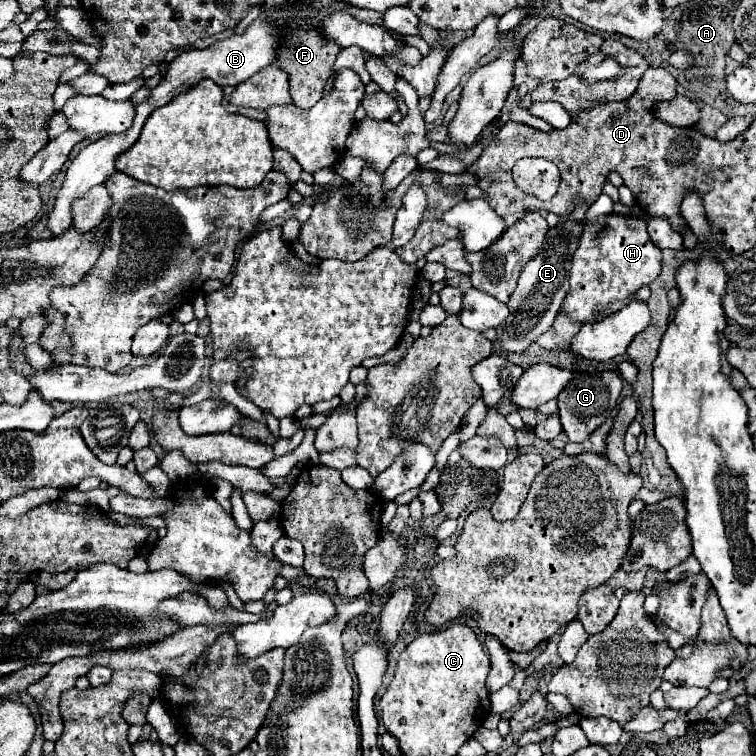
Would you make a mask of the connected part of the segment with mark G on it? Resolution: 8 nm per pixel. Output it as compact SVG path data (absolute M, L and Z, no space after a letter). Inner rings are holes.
M578 371L558 395L558 415L568 439L572 443L582 443L598 425L602 425L602 421L606 421L606 417L610 415L610 409L614 409L614 405L618 403L620 391L622 379L614 371L602 371L596 375Z

